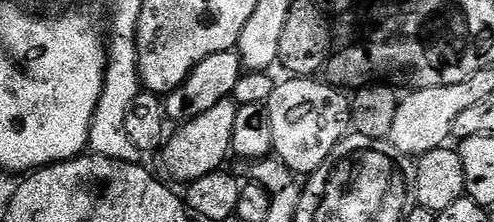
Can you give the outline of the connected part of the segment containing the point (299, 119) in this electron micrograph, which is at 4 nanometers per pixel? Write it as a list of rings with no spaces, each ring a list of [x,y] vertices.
[[[292,76],[287,80],[289,82],[281,81],[276,85],[266,103],[270,128],[274,132],[272,148],[275,157],[284,162],[293,174],[307,176],[314,173],[326,160],[326,156],[330,156],[330,152],[334,152],[334,148],[346,137],[350,126],[350,98],[337,87],[329,86],[327,81],[315,77]]]

